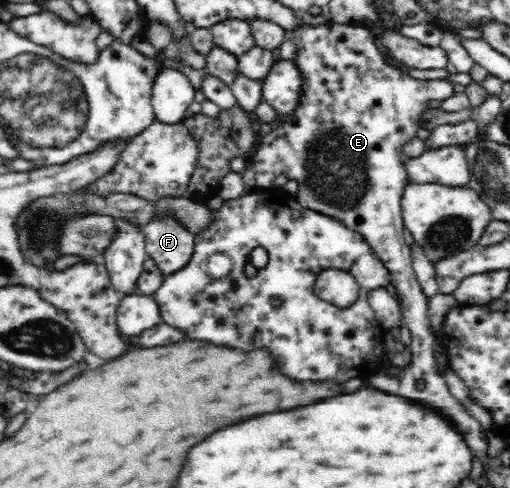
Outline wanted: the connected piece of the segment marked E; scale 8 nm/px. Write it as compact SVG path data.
M330 20L330 24L298 24L298 28L288 28L286 36L296 44L298 52L298 72L301 74L301 90L298 91L297 105L292 111L281 115L281 123L277 124L269 134L258 141L252 157L251 168L255 172L256 186L269 187L279 175L286 174L289 180L298 180L298 204L304 208L315 210L334 217L342 225L357 233L370 245L375 256L384 264L390 273L392 286L398 294L398 303L402 308L402 326L410 328L412 364L406 368L394 368L392 372L380 370L372 376L372 386L384 390L394 396L410 398L416 404L424 404L434 408L438 414L448 418L462 434L464 442L470 450L482 460L486 460L487 432L479 420L476 420L460 404L457 398L448 392L447 382L438 372L438 362L434 354L434 333L428 320L429 299L424 295L411 264L411 248L404 241L404 222L401 221L401 194L408 183L406 158L402 156L402 146L410 142L420 128L420 120L424 110L428 110L428 102L445 100L454 96L453 83L447 79L416 80L404 74L400 68L390 64L388 56L376 48L374 35L376 31L367 30L353 24L338 24Z

